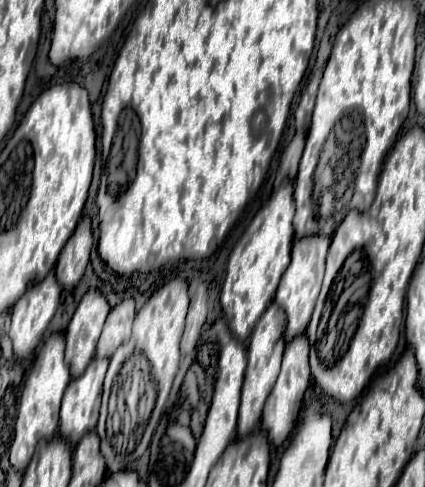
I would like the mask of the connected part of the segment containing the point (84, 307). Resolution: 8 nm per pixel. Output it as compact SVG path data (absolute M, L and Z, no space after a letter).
M89 291L81 299L65 333L67 357L71 363L73 377L79 377L87 369L89 361L93 359L109 309L111 307L107 299L99 291Z

